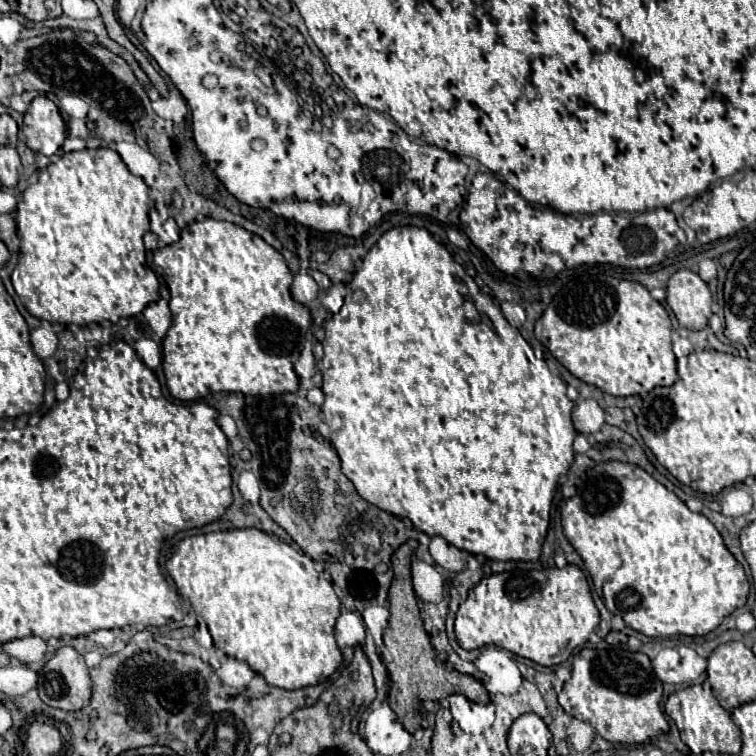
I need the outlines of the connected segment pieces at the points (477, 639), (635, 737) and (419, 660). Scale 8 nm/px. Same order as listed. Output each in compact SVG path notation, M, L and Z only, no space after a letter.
M567 564L565 568L553 568L551 572L503 572L483 578L475 588L469 590L467 600L457 610L455 636L459 646L465 650L497 646L541 666L551 666L557 664L557 656L567 658L575 648L583 646L597 626L599 610L593 604L587 578L577 566Z
M583 648L573 658L571 678L559 692L559 704L569 716L589 722L605 740L636 745L669 732L669 724L661 712L661 696L661 680L655 676L649 658L643 652Z
M417 540L403 542L395 554L391 556L391 568L395 572L391 588L389 588L389 626L383 634L384 647L381 650L382 660L387 668L388 676L392 682L388 693L388 704L395 712L397 719L405 729L413 734L420 728L422 715L417 704L423 700L441 700L451 694L463 694L471 702L489 704L489 692L485 686L469 674L461 674L447 664L435 662L435 650L429 642L429 636L423 628L423 620L419 614L419 604L411 586L411 556L417 548Z

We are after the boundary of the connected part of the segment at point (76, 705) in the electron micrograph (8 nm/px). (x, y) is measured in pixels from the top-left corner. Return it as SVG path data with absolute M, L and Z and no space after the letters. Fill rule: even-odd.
M63 646L55 652L55 656L39 670L39 698L59 710L81 710L89 704L91 698L91 678L89 678L89 668L83 660L83 656L71 648Z

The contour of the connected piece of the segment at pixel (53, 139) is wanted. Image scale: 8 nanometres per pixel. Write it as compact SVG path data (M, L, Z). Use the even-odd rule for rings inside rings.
M47 96L33 98L29 110L25 112L25 124L22 128L26 145L33 152L45 156L53 156L67 136L59 108Z

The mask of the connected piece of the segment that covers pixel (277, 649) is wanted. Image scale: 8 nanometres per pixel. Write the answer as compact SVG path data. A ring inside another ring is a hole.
M257 528L195 534L179 542L177 552L167 560L165 569L173 578L179 594L189 599L183 601L184 619L168 623L167 630L195 624L198 631L194 638L199 645L204 646L206 637L212 638L217 648L227 656L247 662L267 680L267 684L285 690L313 686L327 680L341 664L343 658L333 636L341 602L333 584L315 570L313 560L307 554L293 550L287 542Z

